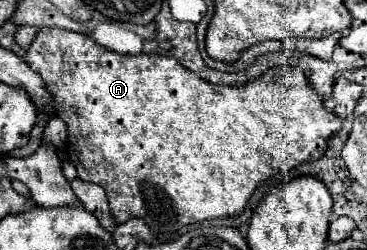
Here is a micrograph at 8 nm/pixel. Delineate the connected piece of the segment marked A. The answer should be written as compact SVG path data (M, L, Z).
M47 26L39 28L31 48L27 50L25 62L35 72L41 74L49 92L55 96L57 116L67 124L67 130L69 130L67 150L69 150L71 162L77 168L77 176L85 182L93 182L93 184L99 184L105 188L107 198L109 198L109 208L111 208L111 214L117 224L121 224L129 218L143 218L147 222L147 226L157 232L177 232L191 222L203 222L203 220L211 220L211 218L241 214L249 196L253 194L253 190L257 188L257 184L261 180L267 180L277 172L287 172L301 162L319 158L325 150L327 138L331 138L341 128L341 120L337 118L337 114L329 112L323 106L323 98L309 86L303 70L297 66L283 66L283 74L279 74L275 70L267 70L243 86L209 84L209 82L201 80L195 72L187 70L183 64L179 64L171 56L143 54L143 52L141 54L117 54L117 52L103 48L87 34L79 34L79 32L71 32L71 30L63 30L63 28L47 28Z

